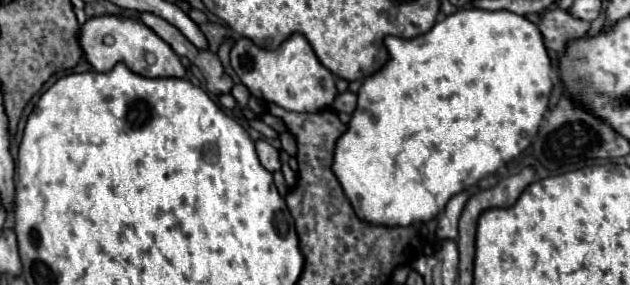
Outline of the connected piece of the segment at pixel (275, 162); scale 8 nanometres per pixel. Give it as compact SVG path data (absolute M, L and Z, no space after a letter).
M259 139L259 141L255 143L255 147L257 147L259 161L261 161L261 165L263 165L267 171L275 173L275 171L281 169L281 157L279 157L279 151L277 151L273 145L269 145L267 141Z

